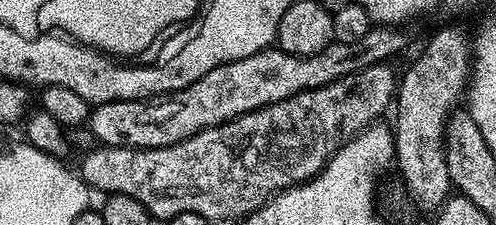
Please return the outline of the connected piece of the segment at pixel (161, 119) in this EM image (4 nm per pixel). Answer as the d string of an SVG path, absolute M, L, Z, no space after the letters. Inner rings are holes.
M374 25L360 40L352 44L335 42L320 53L295 57L272 46L259 53L209 69L206 76L193 81L187 88L135 101L107 101L90 111L87 123L98 143L115 147L167 147L181 143L209 127L230 122L247 112L270 106L301 90L314 90L353 75L405 49L410 34L403 26Z

